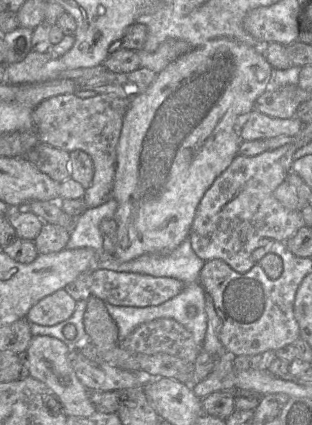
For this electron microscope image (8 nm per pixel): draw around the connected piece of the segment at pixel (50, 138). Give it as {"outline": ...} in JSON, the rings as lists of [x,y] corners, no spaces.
{"outline":[[[62,94],[42,101],[33,109],[34,129],[40,142],[69,153],[81,150],[91,157],[94,177],[83,195],[88,208],[99,206],[112,198],[117,145],[129,104],[130,100],[107,94],[85,99],[76,94]]]}

